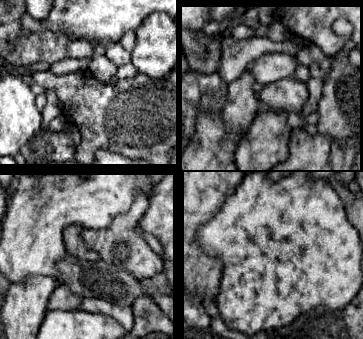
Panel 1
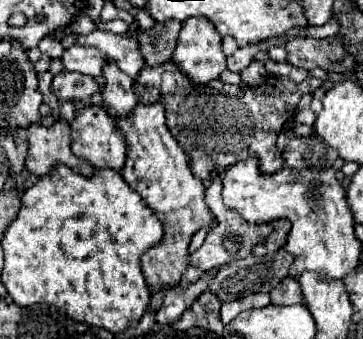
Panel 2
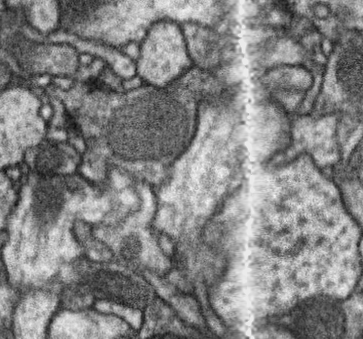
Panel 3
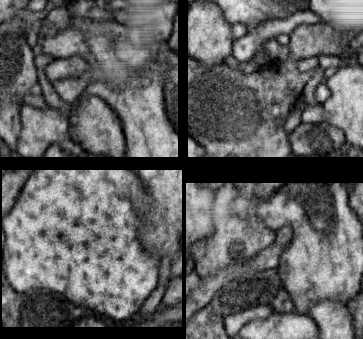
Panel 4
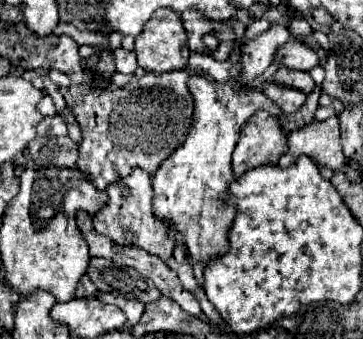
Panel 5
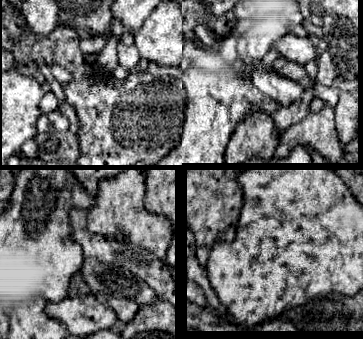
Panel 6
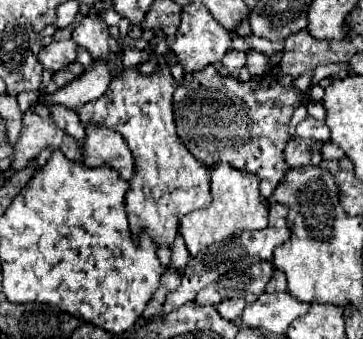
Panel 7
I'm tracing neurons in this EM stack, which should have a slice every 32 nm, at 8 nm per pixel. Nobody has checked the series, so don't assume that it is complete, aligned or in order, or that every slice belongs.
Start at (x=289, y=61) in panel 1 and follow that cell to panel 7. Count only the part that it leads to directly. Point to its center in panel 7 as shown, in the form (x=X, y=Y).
(x=58, y=54)

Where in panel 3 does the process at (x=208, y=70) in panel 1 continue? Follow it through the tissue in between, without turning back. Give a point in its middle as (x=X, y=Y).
(x=204, y=46)

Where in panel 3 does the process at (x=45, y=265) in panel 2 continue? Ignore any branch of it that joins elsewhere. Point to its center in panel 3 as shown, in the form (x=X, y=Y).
(x=286, y=237)

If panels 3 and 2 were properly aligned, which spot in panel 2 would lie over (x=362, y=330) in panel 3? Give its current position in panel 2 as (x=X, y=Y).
(x=0, y=336)

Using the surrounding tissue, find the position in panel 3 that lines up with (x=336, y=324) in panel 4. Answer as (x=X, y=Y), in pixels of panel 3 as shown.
(x=30, y=317)

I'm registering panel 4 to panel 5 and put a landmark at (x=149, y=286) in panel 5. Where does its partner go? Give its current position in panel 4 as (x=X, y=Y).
(x=217, y=299)

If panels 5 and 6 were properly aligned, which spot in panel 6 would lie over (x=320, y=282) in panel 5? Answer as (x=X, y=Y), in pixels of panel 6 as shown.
(x=325, y=274)

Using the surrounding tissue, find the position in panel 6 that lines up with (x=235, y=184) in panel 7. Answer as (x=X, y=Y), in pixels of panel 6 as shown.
(x=120, y=184)

